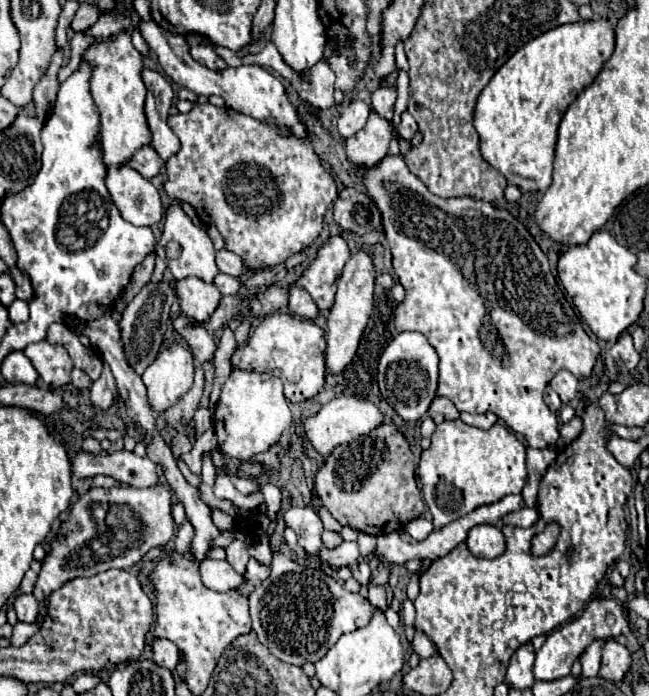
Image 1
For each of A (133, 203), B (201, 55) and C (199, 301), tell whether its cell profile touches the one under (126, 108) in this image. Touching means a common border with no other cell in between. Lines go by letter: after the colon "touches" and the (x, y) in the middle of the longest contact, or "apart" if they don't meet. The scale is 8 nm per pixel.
A: touches (116, 165)
B: apart
C: apart

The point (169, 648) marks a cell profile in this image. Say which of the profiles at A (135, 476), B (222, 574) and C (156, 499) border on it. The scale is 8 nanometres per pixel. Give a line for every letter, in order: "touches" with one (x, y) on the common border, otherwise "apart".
A: apart
B: apart
C: apart

